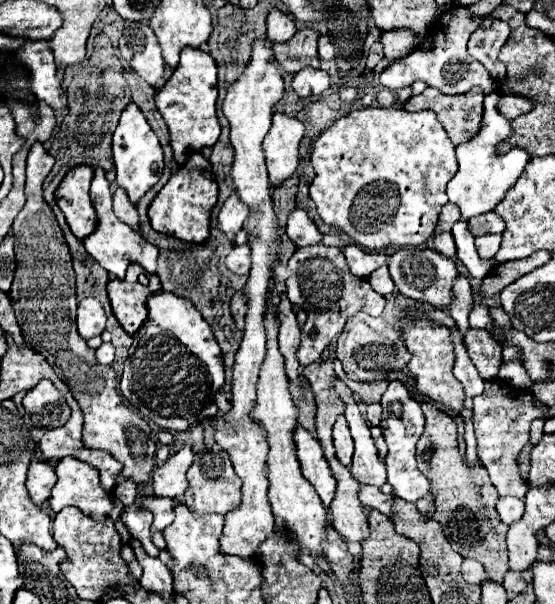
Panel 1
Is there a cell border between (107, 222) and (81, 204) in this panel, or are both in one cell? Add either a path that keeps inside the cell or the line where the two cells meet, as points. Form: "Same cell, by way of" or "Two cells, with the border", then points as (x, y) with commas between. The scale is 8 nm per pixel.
Two cells, with the border (83, 241), (92, 235), (92, 232), (96, 230), (98, 225), (97, 214), (90, 196), (94, 169)

